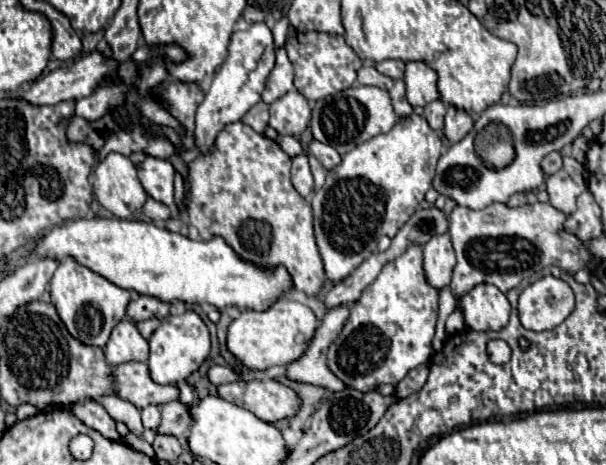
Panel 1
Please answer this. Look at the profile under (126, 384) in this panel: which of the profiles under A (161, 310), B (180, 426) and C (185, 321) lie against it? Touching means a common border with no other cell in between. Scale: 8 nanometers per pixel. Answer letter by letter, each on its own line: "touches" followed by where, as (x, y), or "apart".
A: apart
B: touches (167, 402)
C: touches (156, 381)

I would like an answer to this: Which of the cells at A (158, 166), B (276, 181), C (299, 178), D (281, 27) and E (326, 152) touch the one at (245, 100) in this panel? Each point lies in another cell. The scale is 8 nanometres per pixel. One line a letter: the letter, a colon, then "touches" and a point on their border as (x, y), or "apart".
A: apart
B: touches (218, 133)
C: apart
D: touches (273, 37)
E: apart

